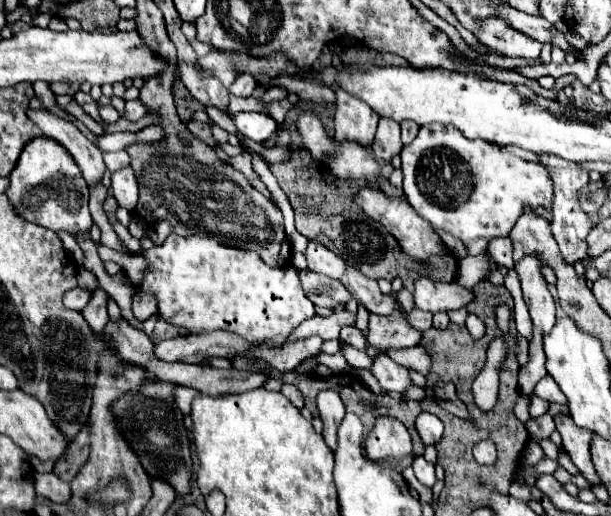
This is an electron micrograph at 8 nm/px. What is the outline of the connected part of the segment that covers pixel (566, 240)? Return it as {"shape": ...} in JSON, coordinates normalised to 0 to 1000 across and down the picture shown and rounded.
{"shape":[[[879,300],[879,312],[895,324],[902,351],[905,351],[905,390],[902,390],[902,444],[905,459],[915,471],[915,486],[921,506],[938,514],[941,506],[951,506],[961,498],[961,455],[971,448],[967,417],[951,405],[948,393],[948,370],[964,355],[964,339],[948,328],[944,316],[935,316],[928,308],[915,308],[912,300]]]}

